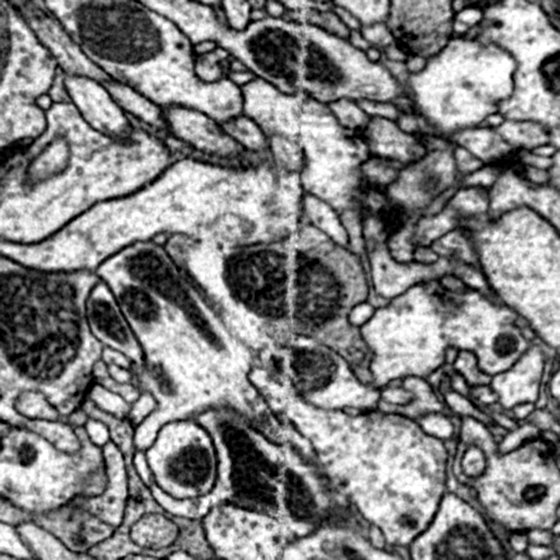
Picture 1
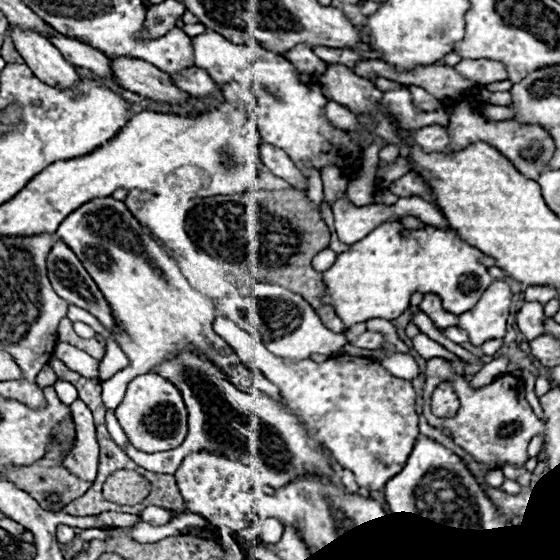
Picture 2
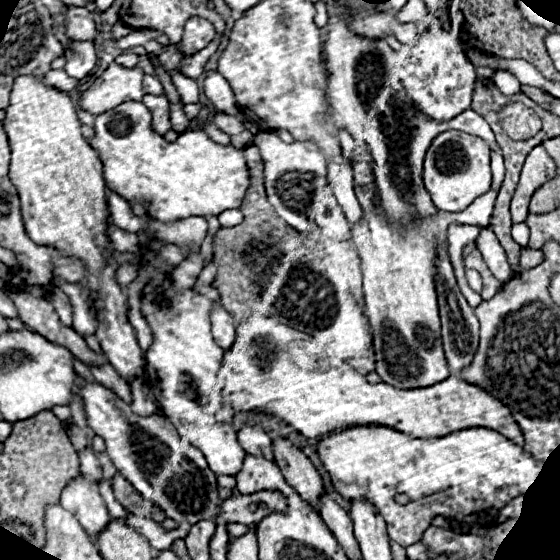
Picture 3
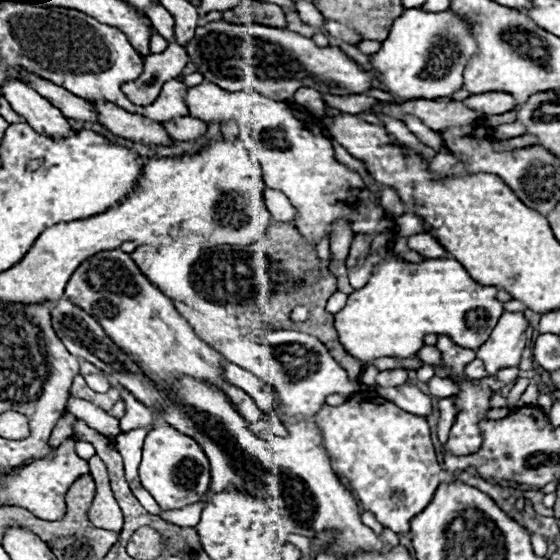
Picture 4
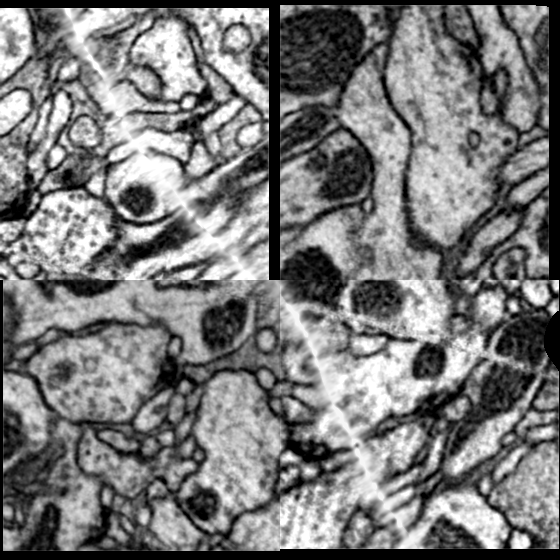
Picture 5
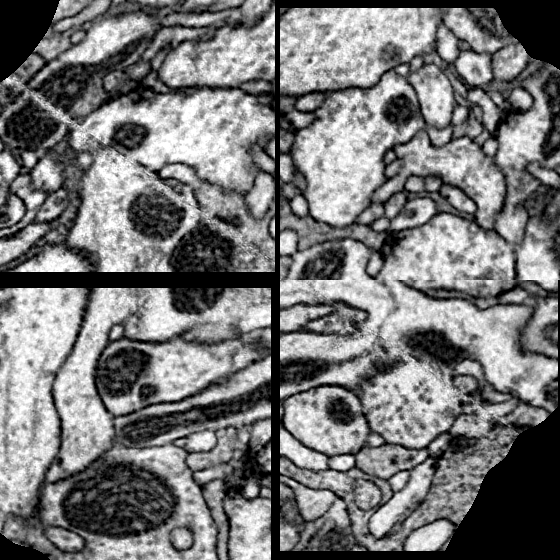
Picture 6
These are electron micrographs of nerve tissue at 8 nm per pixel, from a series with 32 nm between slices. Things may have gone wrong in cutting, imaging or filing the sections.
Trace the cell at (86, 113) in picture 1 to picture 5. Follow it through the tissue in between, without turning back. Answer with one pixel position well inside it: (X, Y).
(539, 154)

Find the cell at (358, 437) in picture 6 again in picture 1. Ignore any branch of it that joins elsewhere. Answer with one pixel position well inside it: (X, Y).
(184, 461)

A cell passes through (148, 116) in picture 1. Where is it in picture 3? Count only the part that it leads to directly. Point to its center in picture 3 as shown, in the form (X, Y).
(339, 521)

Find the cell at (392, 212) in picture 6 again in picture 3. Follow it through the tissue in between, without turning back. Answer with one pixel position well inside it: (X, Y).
(232, 125)

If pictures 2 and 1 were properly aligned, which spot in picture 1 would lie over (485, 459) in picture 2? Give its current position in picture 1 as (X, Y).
(512, 521)

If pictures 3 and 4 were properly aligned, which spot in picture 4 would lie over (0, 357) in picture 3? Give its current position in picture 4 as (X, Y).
(449, 58)

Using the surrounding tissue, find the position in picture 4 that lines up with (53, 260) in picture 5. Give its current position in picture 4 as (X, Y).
(273, 534)

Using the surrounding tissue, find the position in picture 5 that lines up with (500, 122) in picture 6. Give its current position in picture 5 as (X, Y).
(104, 525)

